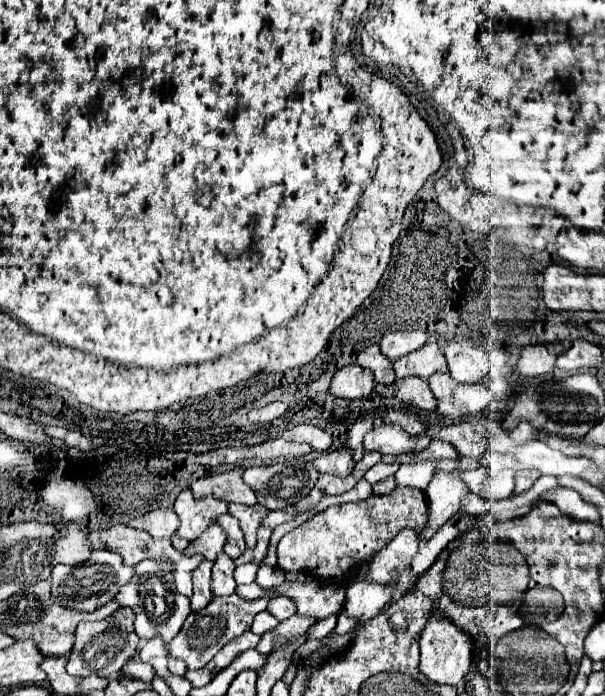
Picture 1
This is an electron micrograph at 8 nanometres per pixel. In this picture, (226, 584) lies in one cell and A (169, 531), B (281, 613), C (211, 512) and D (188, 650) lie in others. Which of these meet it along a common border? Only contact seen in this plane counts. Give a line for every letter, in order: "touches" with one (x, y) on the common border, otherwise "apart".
A: apart
B: apart
C: apart
D: touches (224, 596)

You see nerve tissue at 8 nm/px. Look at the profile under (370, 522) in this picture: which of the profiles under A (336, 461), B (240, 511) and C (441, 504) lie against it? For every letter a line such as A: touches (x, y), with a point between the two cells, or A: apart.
A: apart
B: apart
C: touches (427, 510)

